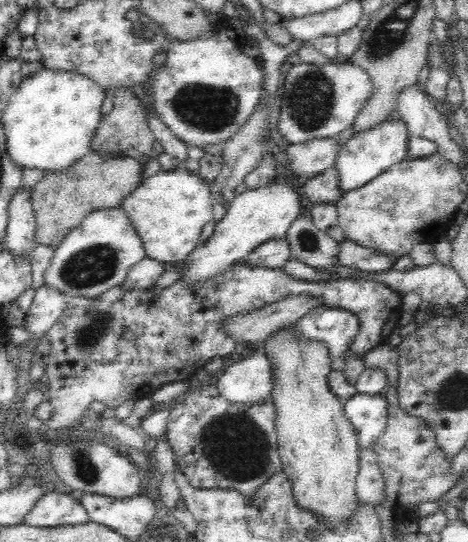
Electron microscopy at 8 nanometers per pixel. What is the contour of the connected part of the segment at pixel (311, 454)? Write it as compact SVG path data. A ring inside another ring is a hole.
M297 323L278 328L263 341L263 350L270 364L272 391L270 400L274 404L274 427L278 438L278 453L282 468L289 476L293 486L293 495L301 508L312 510L328 526L337 526L339 522L349 520L354 510L356 478L359 470L358 438L353 425L345 416L344 403L329 387L329 374L333 370L333 359L329 347L323 341L305 337L297 330Z

